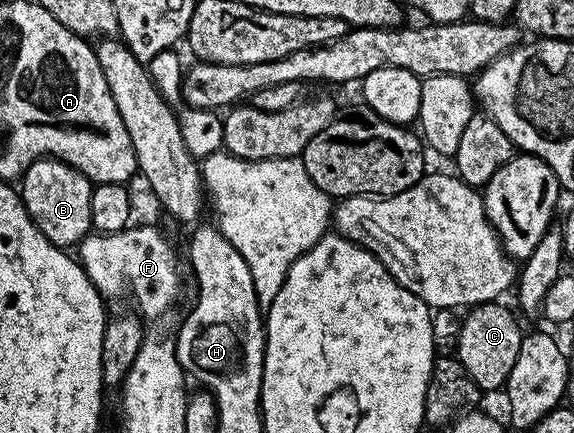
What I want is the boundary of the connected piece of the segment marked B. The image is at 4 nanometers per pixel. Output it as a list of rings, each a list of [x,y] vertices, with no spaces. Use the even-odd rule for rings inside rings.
[[[35,160],[18,184],[20,201],[40,233],[56,248],[72,250],[93,231],[90,218],[90,198],[94,185],[74,166],[61,160]]]

